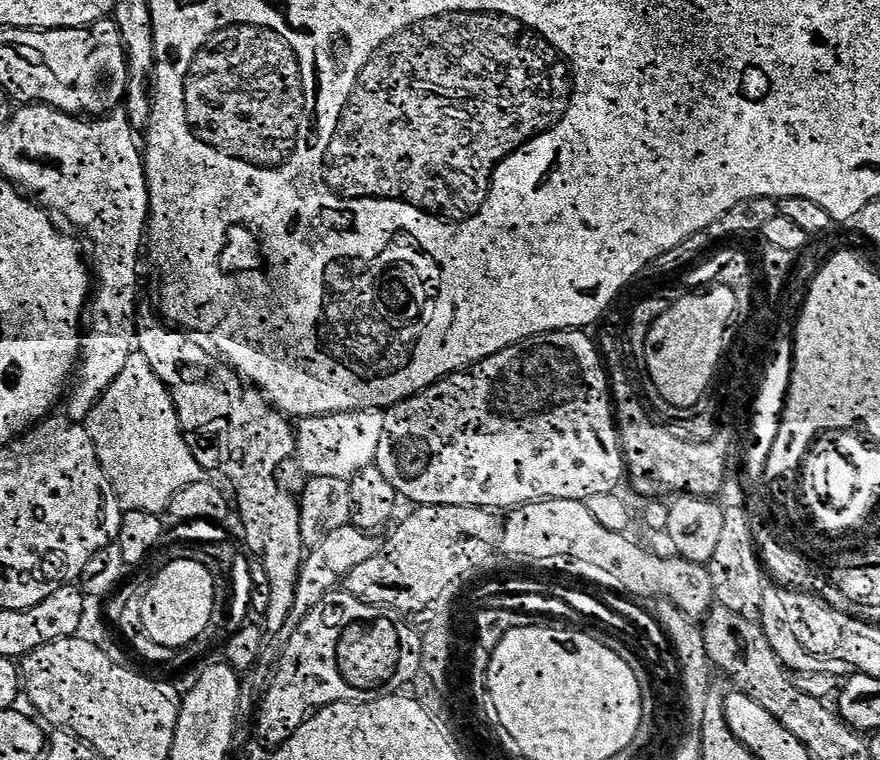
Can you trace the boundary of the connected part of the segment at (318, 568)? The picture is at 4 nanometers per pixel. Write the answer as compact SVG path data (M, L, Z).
M351 524L334 530L317 548L311 549L305 555L304 562L300 565L300 578L296 583L294 606L290 610L282 630L278 633L281 641L286 642L292 637L294 630L298 630L298 626L302 626L302 622L310 614L310 610L314 610L314 606L318 606L318 602L322 602L322 598L326 598L329 592L341 587L344 579L350 574L350 570L354 570L354 566L359 566L361 562L368 561L373 554L378 554L383 541L377 538L377 535L367 533Z

